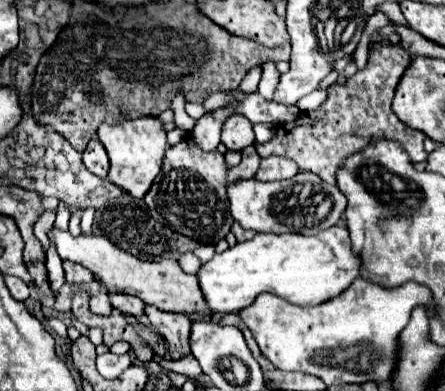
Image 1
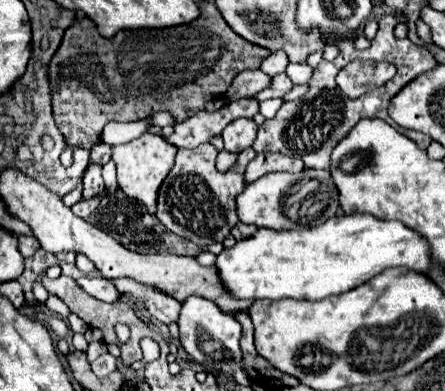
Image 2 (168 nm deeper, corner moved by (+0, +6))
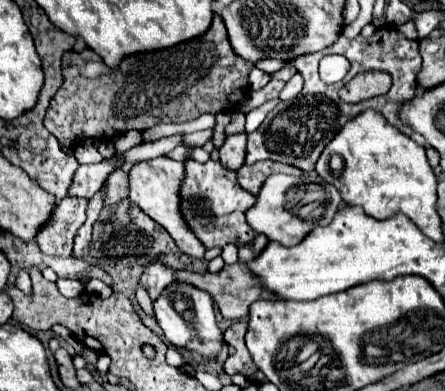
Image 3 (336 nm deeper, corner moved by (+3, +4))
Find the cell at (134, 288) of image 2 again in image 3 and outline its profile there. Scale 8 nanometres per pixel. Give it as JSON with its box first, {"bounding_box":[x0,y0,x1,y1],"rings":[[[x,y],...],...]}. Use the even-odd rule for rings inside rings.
{"bounding_box":[141,259,173,299],"rings":[[[153,259],[153,261],[145,267],[145,271],[143,271],[143,275],[141,275],[141,283],[143,283],[143,287],[149,291],[151,299],[157,299],[159,293],[161,293],[169,283],[173,283],[173,269],[171,269],[169,265],[165,265],[163,261]]]}

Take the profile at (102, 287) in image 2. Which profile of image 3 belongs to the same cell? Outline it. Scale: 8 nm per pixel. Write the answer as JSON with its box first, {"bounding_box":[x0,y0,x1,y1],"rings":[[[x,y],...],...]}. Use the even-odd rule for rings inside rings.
{"bounding_box":[55,279,85,297],"rings":[[[57,279],[55,285],[63,297],[79,297],[85,291],[77,279]]]}

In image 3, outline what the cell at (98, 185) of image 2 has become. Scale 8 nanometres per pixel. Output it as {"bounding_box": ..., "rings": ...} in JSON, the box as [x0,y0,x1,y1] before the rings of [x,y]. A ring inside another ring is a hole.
{"bounding_box":[37,197,85,257],"rings":[[[65,197],[53,209],[53,219],[41,227],[37,233],[37,245],[47,255],[69,257],[73,251],[73,237],[77,229],[85,223],[85,199]]]}

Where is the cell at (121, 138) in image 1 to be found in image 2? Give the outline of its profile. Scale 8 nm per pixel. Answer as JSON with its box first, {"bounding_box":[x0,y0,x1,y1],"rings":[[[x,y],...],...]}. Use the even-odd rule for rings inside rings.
{"bounding_box":[112,133,176,213],"rings":[[[144,133],[144,135],[140,135],[138,139],[134,139],[130,143],[112,145],[112,161],[116,163],[116,169],[118,169],[118,185],[120,185],[120,189],[128,197],[134,197],[134,199],[142,201],[146,205],[146,209],[150,213],[154,213],[156,211],[158,187],[162,185],[164,177],[172,169],[174,155],[176,155],[176,147],[168,145],[168,141],[164,137],[154,135],[154,133]]]}

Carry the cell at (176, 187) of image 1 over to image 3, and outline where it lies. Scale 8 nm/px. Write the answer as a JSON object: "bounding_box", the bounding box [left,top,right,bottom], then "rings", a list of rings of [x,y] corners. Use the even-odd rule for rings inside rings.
{"bounding_box":[181,159,257,249],"rings":[[[187,159],[181,201],[183,201],[181,213],[187,221],[187,225],[203,241],[203,245],[207,249],[211,249],[211,247],[221,249],[227,243],[241,247],[245,243],[251,243],[253,235],[257,235],[245,219],[245,211],[249,207],[253,207],[255,197],[237,183],[235,171],[225,169],[221,163],[215,163],[211,159],[207,163],[197,163],[193,159]]]}

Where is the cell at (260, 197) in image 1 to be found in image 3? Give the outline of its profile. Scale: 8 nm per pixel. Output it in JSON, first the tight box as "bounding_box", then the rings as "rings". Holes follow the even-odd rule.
{"bounding_box":[247,173,341,247],"rings":[[[317,173],[307,177],[289,177],[289,175],[271,175],[257,195],[257,203],[247,211],[247,223],[263,233],[269,241],[277,241],[285,247],[293,247],[313,231],[317,225],[329,225],[341,203],[341,195],[333,185],[323,181]]]}

